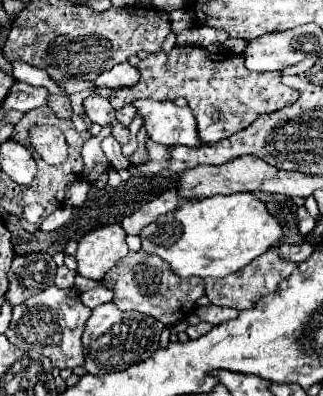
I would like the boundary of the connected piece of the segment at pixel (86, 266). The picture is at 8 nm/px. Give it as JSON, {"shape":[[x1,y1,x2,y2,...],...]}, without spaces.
{"shape":[[120,225,98,227,78,241,76,273,100,281,110,267,114,267,128,253,126,233]]}

